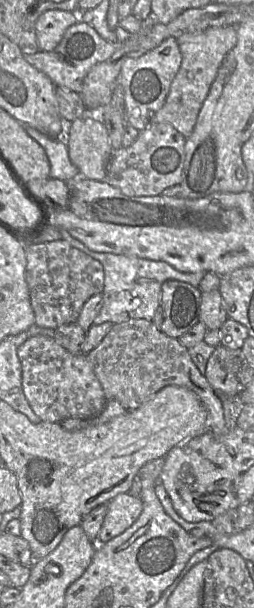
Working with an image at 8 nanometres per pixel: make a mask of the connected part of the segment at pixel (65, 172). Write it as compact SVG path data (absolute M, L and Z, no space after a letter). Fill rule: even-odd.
M22 124L26 132L45 150L50 162L50 177L68 182L82 176L79 169L71 162L68 147L63 138L51 139L35 128Z

